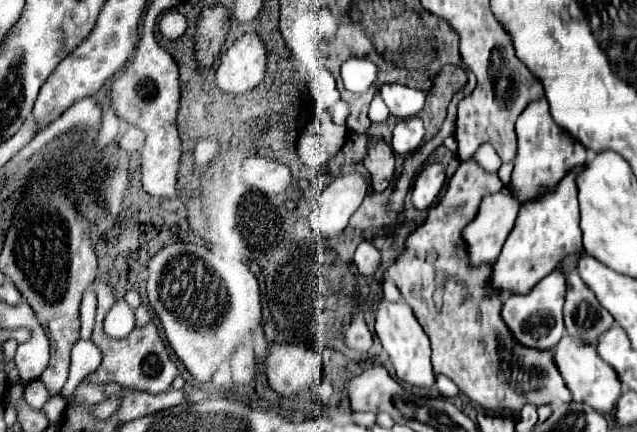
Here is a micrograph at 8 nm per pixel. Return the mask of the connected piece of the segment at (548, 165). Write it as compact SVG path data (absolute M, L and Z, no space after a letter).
M545 97L531 101L517 119L517 155L511 173L511 185L517 189L515 197L525 203L539 197L547 189L553 189L553 185L557 185L557 181L561 181L569 169L585 163L585 153L585 147L553 121Z

